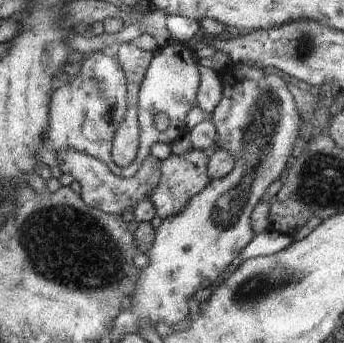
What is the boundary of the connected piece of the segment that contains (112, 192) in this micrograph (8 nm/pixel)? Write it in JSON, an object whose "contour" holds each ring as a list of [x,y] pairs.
{"contour":[[[61,149],[61,151],[56,151],[56,154],[57,165],[59,165],[57,168],[58,174],[69,173],[81,185],[79,196],[84,202],[108,214],[122,215],[132,208],[135,209],[138,201],[151,199],[151,193],[161,179],[161,160],[151,153],[143,161],[137,175],[131,177],[131,179],[123,179],[113,175],[103,161],[99,161],[99,159],[95,159],[87,153],[79,153],[75,149]]]}

